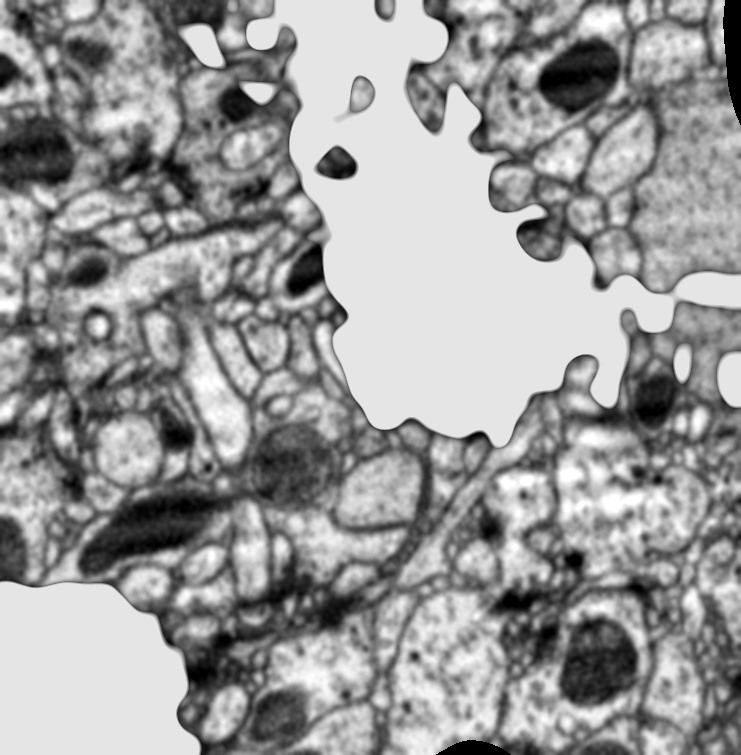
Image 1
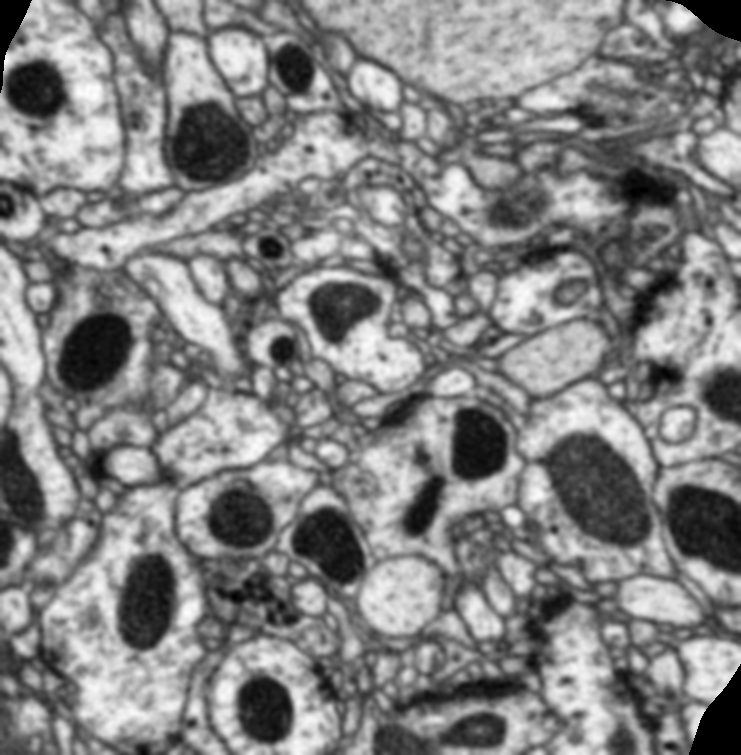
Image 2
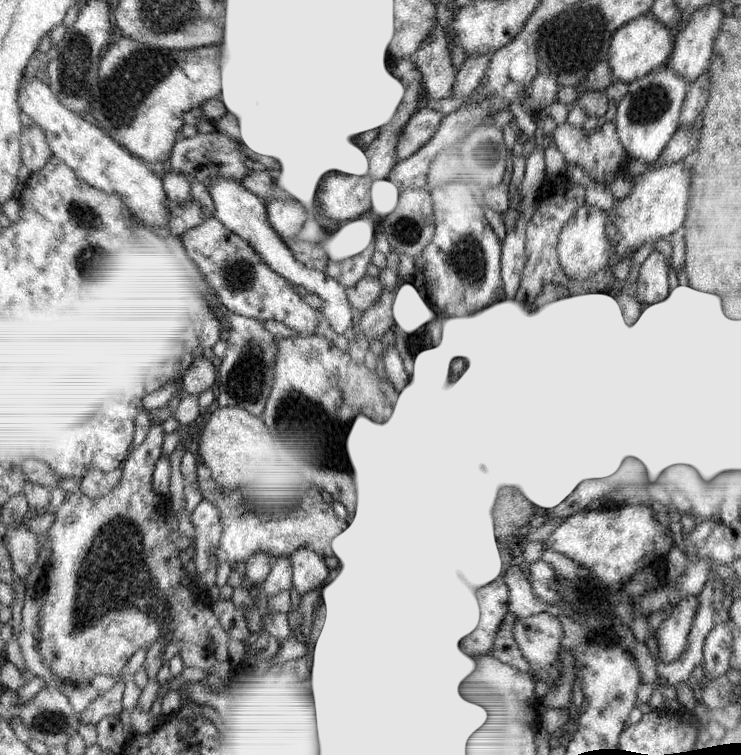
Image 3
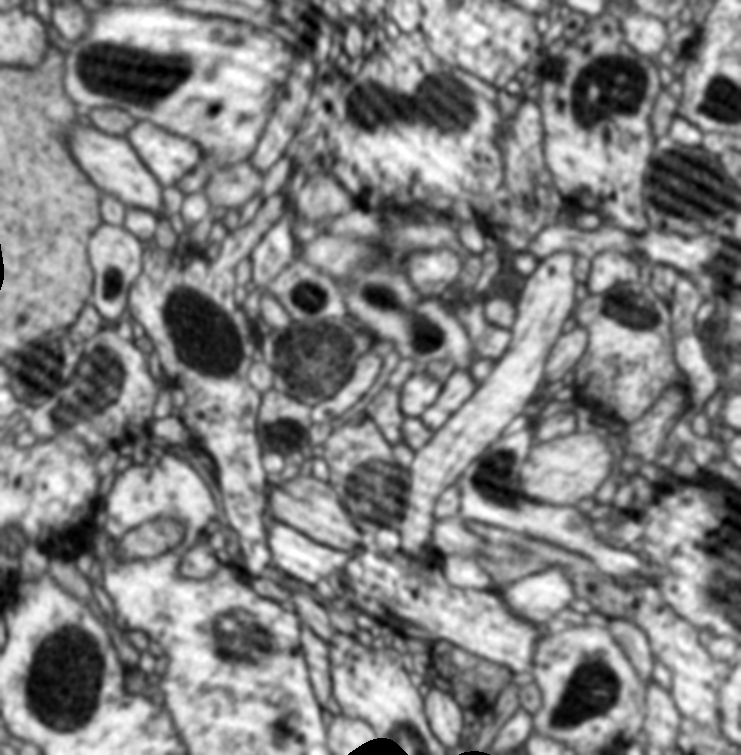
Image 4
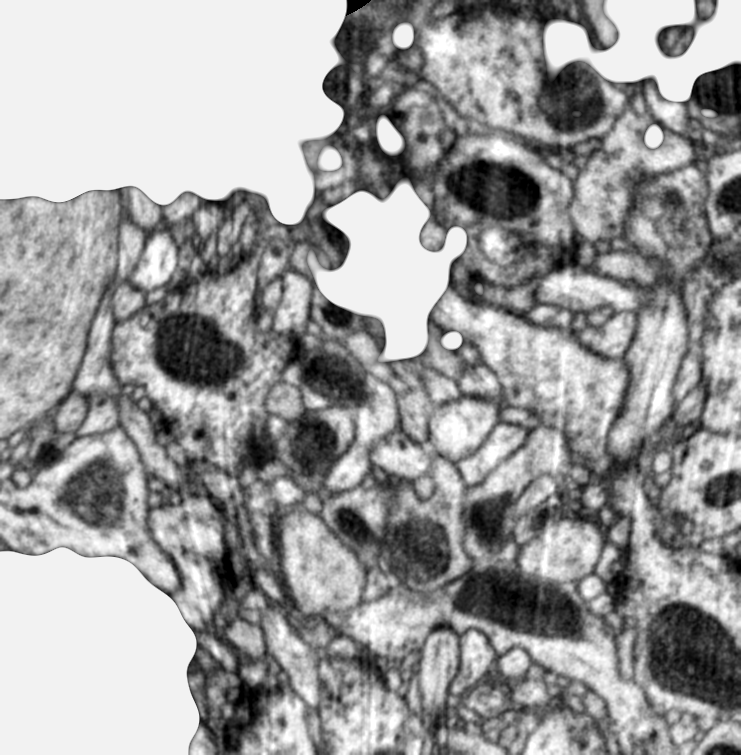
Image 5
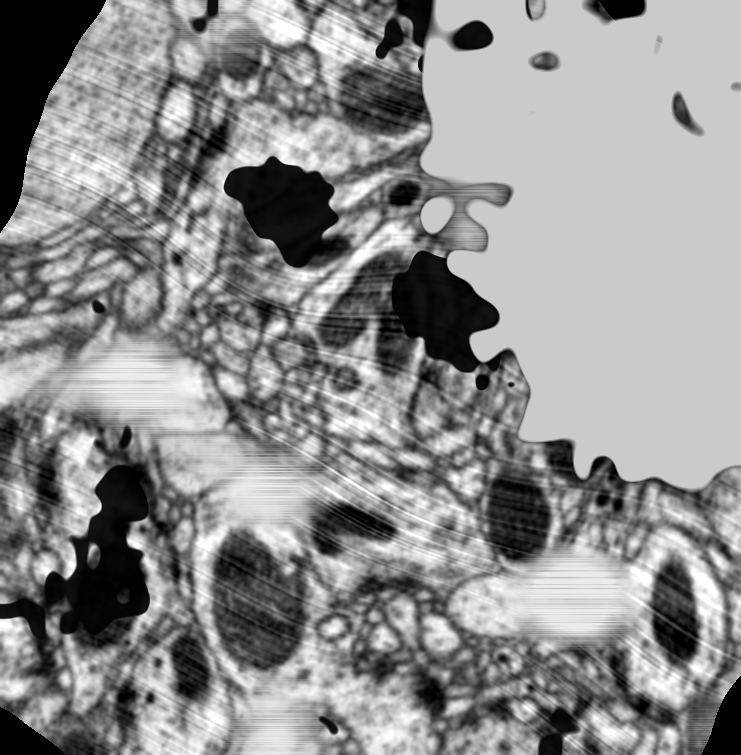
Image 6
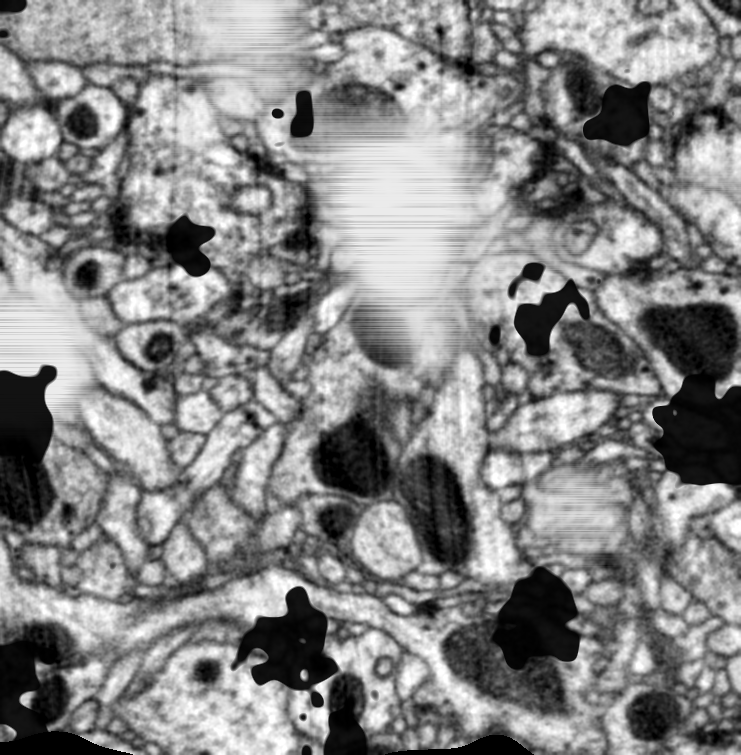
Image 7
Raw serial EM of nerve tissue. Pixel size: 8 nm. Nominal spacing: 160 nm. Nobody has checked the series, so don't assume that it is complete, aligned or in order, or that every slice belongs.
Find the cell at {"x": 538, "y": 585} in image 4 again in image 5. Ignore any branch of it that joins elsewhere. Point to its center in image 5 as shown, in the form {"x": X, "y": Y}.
{"x": 513, "y": 664}

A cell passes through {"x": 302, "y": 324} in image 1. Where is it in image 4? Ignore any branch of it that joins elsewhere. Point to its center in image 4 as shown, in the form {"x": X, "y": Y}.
{"x": 381, "y": 409}

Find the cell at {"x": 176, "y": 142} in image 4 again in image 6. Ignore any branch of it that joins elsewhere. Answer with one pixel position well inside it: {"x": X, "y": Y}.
{"x": 272, "y": 10}

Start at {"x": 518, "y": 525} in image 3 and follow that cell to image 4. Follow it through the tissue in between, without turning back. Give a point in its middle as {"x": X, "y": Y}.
{"x": 313, "y": 508}

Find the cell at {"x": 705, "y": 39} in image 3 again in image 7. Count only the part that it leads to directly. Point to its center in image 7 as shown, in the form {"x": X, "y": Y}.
{"x": 56, "y": 80}

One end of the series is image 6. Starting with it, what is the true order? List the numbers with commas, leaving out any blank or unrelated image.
6, 2, 3, 7, 5, 1, 4

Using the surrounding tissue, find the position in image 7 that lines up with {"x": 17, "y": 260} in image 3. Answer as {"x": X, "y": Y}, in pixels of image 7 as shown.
{"x": 198, "y": 748}

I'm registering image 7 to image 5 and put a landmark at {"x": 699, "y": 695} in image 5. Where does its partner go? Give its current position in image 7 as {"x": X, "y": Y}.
{"x": 566, "y": 689}

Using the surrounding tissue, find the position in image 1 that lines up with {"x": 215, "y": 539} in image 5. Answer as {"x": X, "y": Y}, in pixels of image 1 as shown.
{"x": 492, "y": 488}

